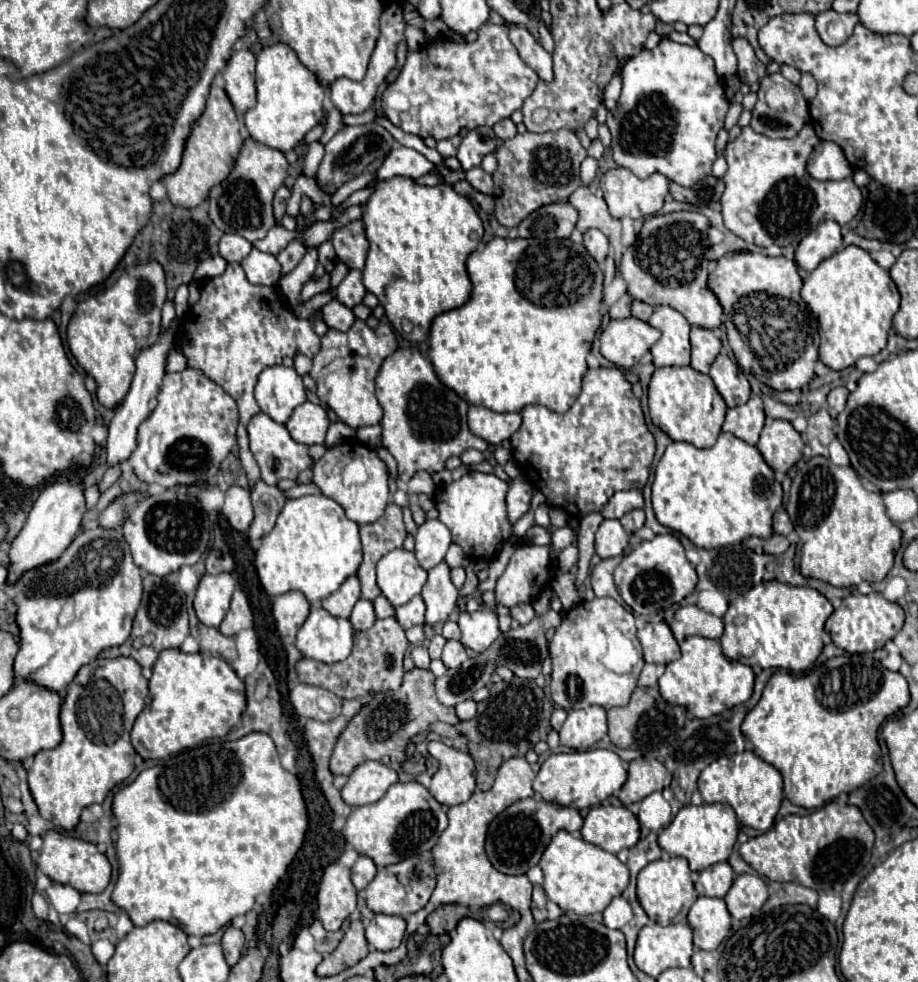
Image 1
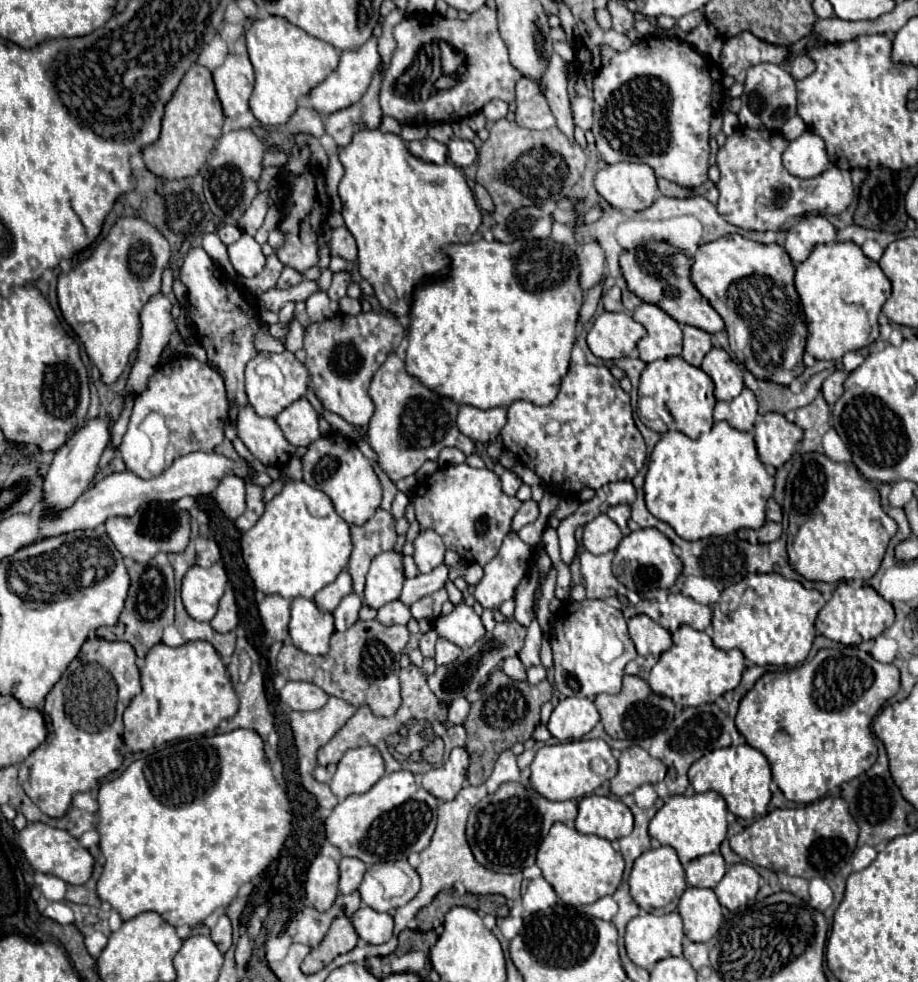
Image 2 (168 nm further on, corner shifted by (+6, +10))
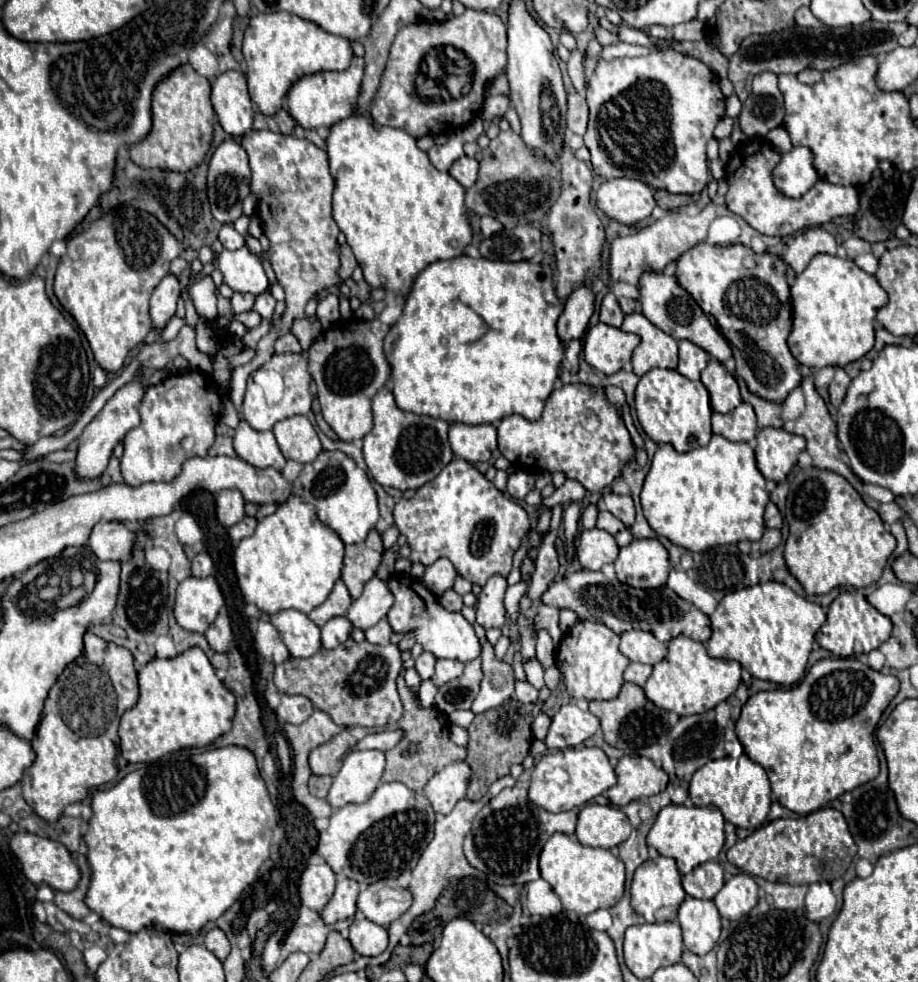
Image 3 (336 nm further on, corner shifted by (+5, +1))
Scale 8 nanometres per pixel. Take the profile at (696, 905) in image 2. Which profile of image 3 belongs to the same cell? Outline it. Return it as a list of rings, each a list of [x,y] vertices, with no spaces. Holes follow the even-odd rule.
[[[684,898],[678,910],[678,922],[684,934],[684,946],[704,956],[708,954],[720,938],[720,912],[714,902],[704,902],[698,898]]]

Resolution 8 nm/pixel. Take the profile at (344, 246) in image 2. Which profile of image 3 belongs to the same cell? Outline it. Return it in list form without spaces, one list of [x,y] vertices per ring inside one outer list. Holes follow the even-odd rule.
[[[342,244],[342,246],[340,246],[340,268],[338,268],[338,276],[340,276],[342,280],[350,278],[356,266],[358,266],[358,264],[356,264],[356,258],[354,258],[354,254],[352,254],[352,248],[350,248],[348,244]]]

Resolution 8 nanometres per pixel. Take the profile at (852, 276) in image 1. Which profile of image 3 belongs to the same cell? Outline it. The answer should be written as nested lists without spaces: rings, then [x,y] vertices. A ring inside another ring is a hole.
[[[816,254],[808,268],[796,276],[792,294],[794,328],[788,338],[794,358],[808,368],[846,366],[868,354],[874,346],[876,312],[888,304],[884,288],[850,258]]]

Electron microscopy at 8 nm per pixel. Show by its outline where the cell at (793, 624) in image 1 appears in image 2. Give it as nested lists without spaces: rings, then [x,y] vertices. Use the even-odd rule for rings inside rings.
[[[779,573],[749,575],[741,583],[727,587],[721,599],[713,605],[713,643],[717,649],[739,649],[755,665],[799,665],[807,659],[815,639],[815,619],[823,609],[825,599],[815,589],[805,589],[799,581],[783,579]]]

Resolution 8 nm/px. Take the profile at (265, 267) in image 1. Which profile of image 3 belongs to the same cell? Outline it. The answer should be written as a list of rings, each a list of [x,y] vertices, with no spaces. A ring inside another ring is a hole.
[[[248,246],[240,250],[222,250],[218,268],[224,274],[224,282],[234,292],[252,292],[262,294],[268,288],[268,278],[260,264],[260,258],[250,252]]]

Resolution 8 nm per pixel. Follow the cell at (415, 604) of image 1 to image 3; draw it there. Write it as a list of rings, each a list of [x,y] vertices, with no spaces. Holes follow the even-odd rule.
[[[386,618],[366,630],[366,640],[372,644],[388,644],[390,636],[392,636],[392,626],[388,626]]]

